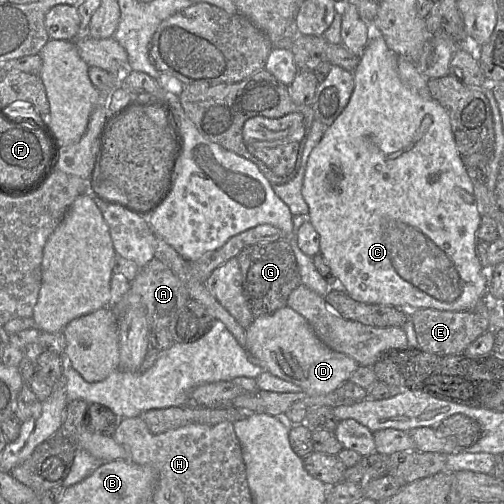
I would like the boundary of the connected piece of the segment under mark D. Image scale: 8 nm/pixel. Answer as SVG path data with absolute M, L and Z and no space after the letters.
M285 306L270 315L255 317L246 329L246 351L251 359L259 364L265 371L300 386L303 392L309 395L326 395L334 393L359 364L351 357L336 352L326 346L315 334L307 320L293 309Z

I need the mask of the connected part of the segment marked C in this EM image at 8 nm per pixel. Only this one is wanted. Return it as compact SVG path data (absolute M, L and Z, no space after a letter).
M373 32L372 38L361 54L360 61L353 72L354 88L347 106L335 119L335 121L331 125L327 126L322 139L313 148L308 157L302 185L302 195L309 207L308 220L312 223L320 236L320 254L323 256L326 263L330 267L333 275L337 278L338 286L340 286L352 299L366 304L377 304L392 307L411 306L418 309L433 308L442 311L471 311L474 310L480 303L484 303L485 297L488 296L488 269L486 269L485 266L481 263L477 257L476 251L476 246L479 241L477 239L477 230L479 228L482 216L478 210L477 201L474 194L473 182L468 174L468 167L462 161L459 155L455 138L451 129L448 113L439 104L439 102L437 102L432 97L423 97L417 91L404 84L399 76L397 64L398 55L387 46L382 36Z

